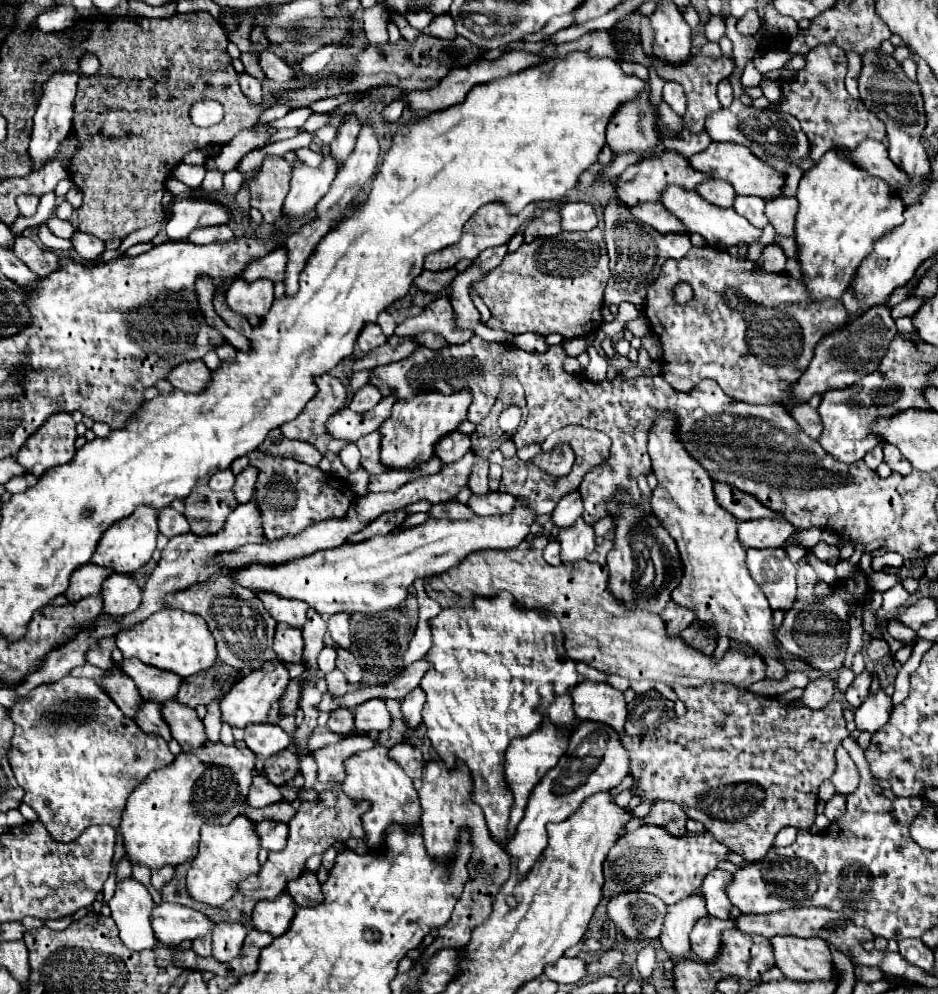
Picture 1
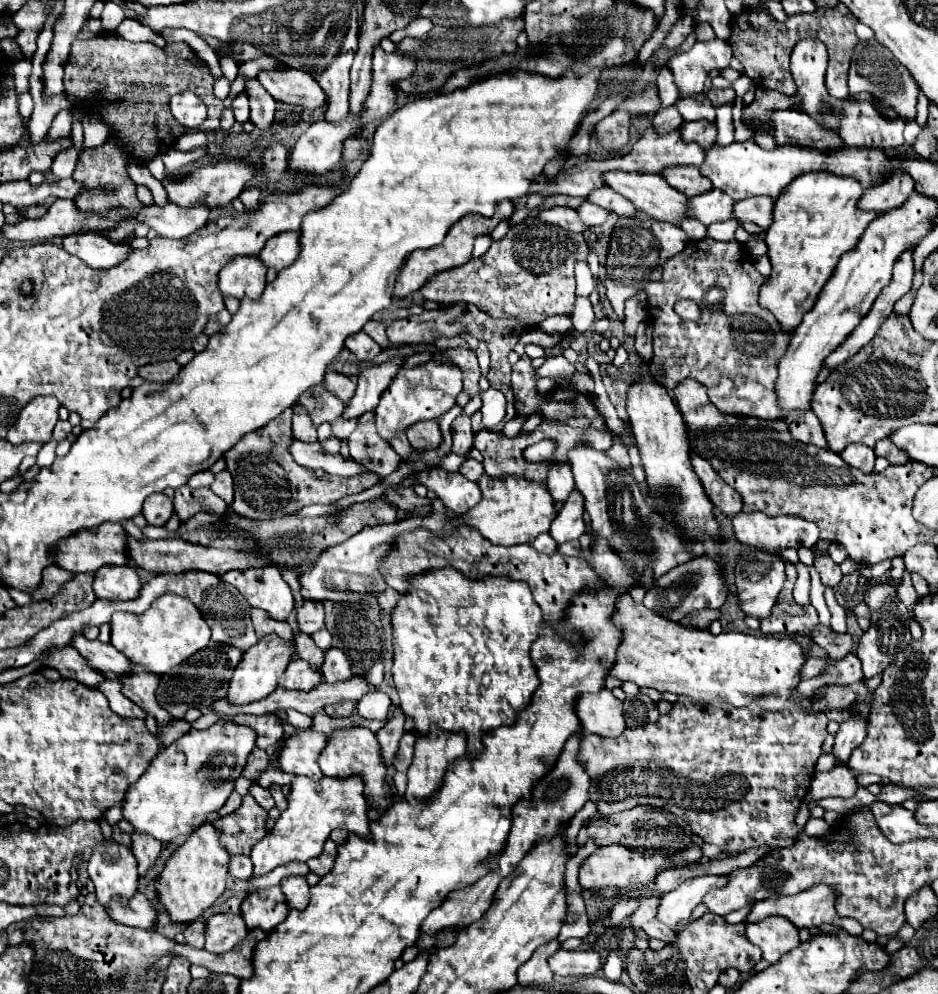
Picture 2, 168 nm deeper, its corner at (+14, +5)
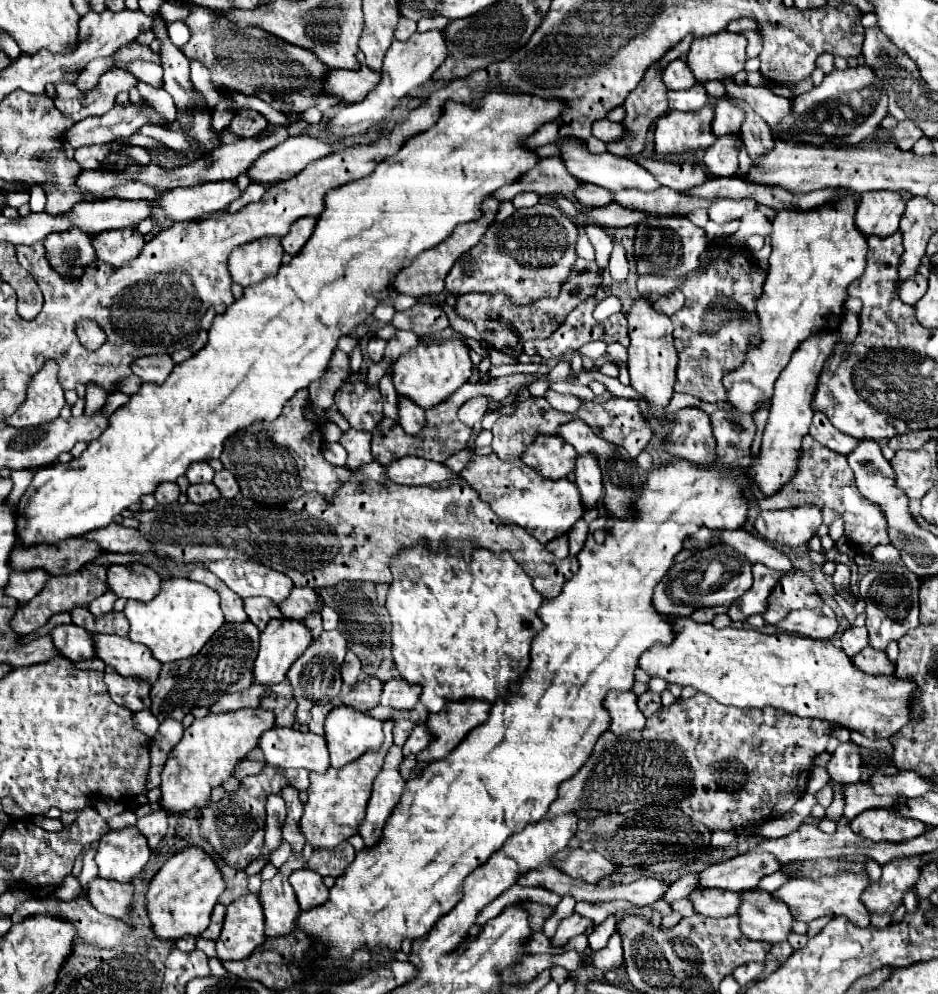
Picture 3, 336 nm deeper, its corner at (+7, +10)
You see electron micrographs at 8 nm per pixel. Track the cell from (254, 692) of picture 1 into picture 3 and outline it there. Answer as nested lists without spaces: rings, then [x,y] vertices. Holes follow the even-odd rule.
[[[275,619],[261,633],[259,653],[253,667],[255,683],[275,685],[287,677],[289,667],[311,645],[311,633],[301,621]]]

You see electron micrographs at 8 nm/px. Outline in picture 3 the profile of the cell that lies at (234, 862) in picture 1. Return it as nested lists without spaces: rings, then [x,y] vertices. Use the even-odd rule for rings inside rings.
[[[185,847],[177,851],[151,879],[147,891],[147,909],[155,933],[163,939],[199,935],[203,929],[207,929],[211,909],[217,905],[217,899],[223,891],[225,881],[213,855],[203,851],[201,847]]]

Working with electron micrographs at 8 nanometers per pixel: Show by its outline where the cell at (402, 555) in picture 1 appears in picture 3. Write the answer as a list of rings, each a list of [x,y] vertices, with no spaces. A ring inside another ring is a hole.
[[[495,453],[487,457],[471,457],[460,477],[477,491],[480,498],[489,504],[491,511],[505,519],[513,521],[517,527],[525,529],[539,543],[551,541],[559,533],[567,533],[573,523],[583,515],[583,505],[579,489],[569,479],[553,481],[543,477],[539,471],[527,467],[523,461],[501,461]]]

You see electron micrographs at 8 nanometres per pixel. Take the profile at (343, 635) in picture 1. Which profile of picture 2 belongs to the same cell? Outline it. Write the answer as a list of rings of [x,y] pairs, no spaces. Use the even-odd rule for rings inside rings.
[[[302,602],[302,606],[296,608],[296,622],[298,622],[298,628],[306,634],[314,634],[316,630],[324,628],[322,602]]]

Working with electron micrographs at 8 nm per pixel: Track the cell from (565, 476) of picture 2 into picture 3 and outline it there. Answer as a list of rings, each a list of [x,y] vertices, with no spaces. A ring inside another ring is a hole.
[[[555,435],[535,439],[535,445],[531,445],[531,449],[527,449],[521,459],[533,469],[541,469],[543,475],[551,479],[563,479],[575,471],[577,453],[571,445],[567,445],[567,441]]]

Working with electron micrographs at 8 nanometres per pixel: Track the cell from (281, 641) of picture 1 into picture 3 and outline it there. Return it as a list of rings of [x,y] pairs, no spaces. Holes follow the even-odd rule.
[[[249,597],[249,599],[245,599],[245,613],[249,615],[249,621],[259,631],[263,631],[265,625],[271,619],[281,619],[283,617],[279,607],[273,605],[273,601],[267,599],[267,597]]]

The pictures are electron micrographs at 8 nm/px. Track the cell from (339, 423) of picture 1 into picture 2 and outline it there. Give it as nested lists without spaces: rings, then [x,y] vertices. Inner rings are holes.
[[[392,358],[386,360],[378,366],[366,368],[358,374],[358,388],[356,394],[352,396],[352,400],[348,402],[346,410],[344,410],[344,418],[358,418],[364,412],[370,412],[378,406],[378,400],[382,396],[382,392],[392,384],[396,370],[402,366],[404,358]]]

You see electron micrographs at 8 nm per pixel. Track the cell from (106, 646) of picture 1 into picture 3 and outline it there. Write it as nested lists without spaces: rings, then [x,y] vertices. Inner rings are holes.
[[[107,591],[107,593],[103,593],[99,599],[95,599],[95,601],[89,605],[89,611],[91,611],[95,617],[101,617],[101,615],[105,615],[105,613],[109,613],[109,611],[113,609],[115,599],[117,599],[115,593]]]

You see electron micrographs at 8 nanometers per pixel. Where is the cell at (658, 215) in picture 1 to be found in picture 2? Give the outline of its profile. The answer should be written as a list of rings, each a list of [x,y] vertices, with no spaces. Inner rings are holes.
[[[602,188],[602,190],[594,190],[588,198],[588,202],[596,204],[596,206],[602,206],[602,208],[608,208],[612,212],[616,212],[618,216],[636,216],[636,208],[632,206],[632,202],[628,202],[624,196],[616,194],[614,190],[610,188]]]

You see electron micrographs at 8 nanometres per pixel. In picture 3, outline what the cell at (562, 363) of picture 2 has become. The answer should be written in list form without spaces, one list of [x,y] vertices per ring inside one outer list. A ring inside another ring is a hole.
[[[486,356],[478,365],[480,373],[472,374],[469,378],[469,383],[463,385],[463,389],[457,389],[447,401],[443,401],[443,405],[437,405],[435,409],[429,409],[425,413],[427,415],[427,423],[421,429],[423,433],[419,433],[419,435],[407,435],[407,433],[403,433],[403,429],[399,425],[395,425],[391,419],[383,417],[379,421],[379,425],[371,431],[371,435],[373,435],[371,437],[371,453],[373,453],[373,459],[377,463],[381,463],[381,465],[389,465],[389,463],[393,463],[393,461],[397,461],[397,459],[401,459],[405,455],[415,455],[415,457],[421,457],[421,459],[431,459],[431,461],[441,461],[443,463],[453,453],[465,449],[467,443],[469,443],[469,439],[471,439],[473,429],[467,427],[467,425],[461,425],[461,421],[457,419],[457,409],[465,401],[469,401],[469,399],[473,399],[477,395],[493,395],[495,399],[505,399],[509,395],[515,395],[515,391],[525,385],[527,377],[531,377],[531,375],[523,375],[521,373],[521,375],[509,375],[509,377],[489,379],[487,383],[483,383],[480,379],[488,371],[488,365],[491,365],[490,358]]]

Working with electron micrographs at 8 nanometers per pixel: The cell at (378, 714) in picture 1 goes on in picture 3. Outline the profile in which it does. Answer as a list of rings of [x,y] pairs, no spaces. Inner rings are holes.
[[[391,679],[383,685],[381,705],[393,709],[413,709],[417,701],[419,701],[419,689],[415,689],[415,685],[407,685],[407,681],[403,679]]]

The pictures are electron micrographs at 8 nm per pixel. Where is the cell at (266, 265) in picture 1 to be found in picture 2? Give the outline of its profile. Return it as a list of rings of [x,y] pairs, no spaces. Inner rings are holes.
[[[284,232],[266,242],[264,250],[260,252],[260,258],[264,260],[266,268],[282,270],[290,266],[298,258],[298,254],[300,254],[300,232]]]

